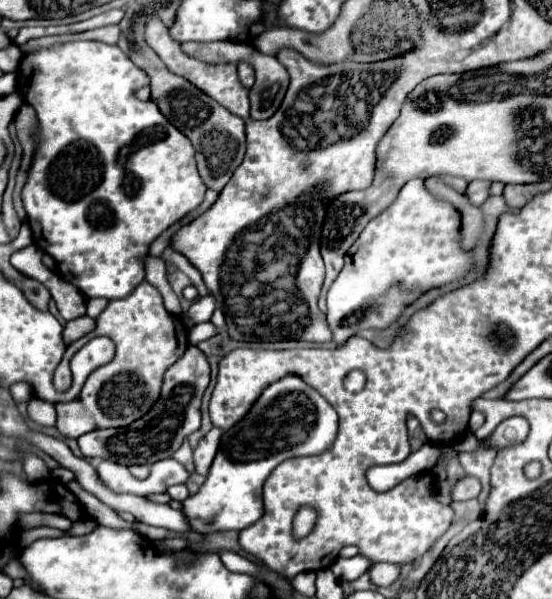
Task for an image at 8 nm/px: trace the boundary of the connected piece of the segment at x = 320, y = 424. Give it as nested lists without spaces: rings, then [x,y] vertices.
[[[287,375],[269,385],[251,411],[221,437],[219,451],[199,491],[183,501],[183,515],[195,533],[245,529],[261,517],[261,493],[269,473],[285,459],[319,455],[337,439],[339,419],[335,409],[297,375]]]

